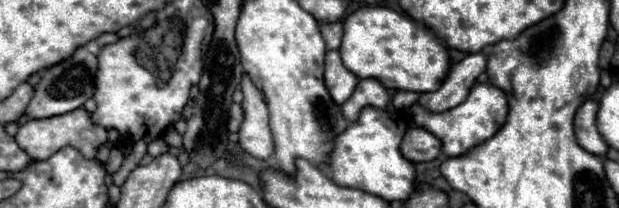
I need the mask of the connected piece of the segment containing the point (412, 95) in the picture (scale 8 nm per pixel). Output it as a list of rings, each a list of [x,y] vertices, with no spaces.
[[[396,92],[392,98],[392,106],[396,110],[410,110],[412,104],[416,104],[418,94],[416,92]]]

